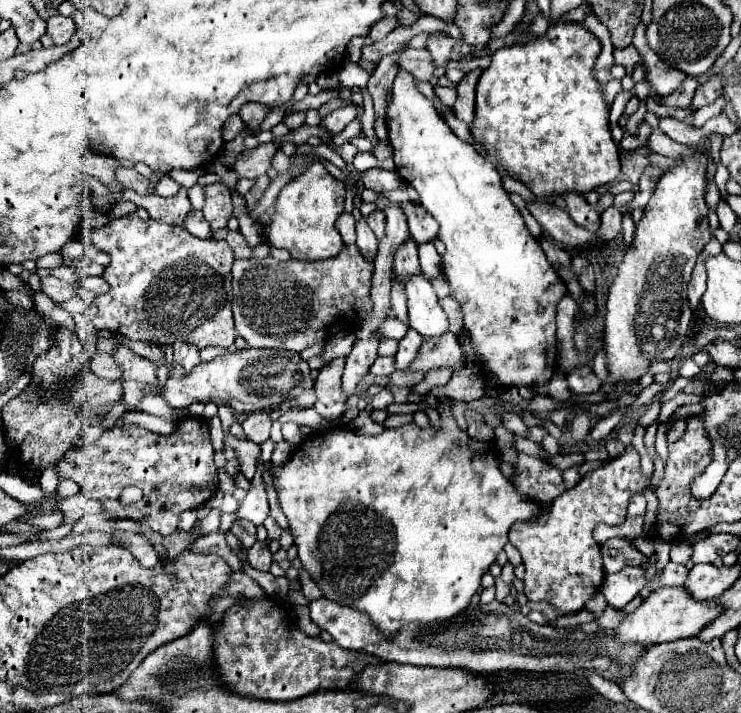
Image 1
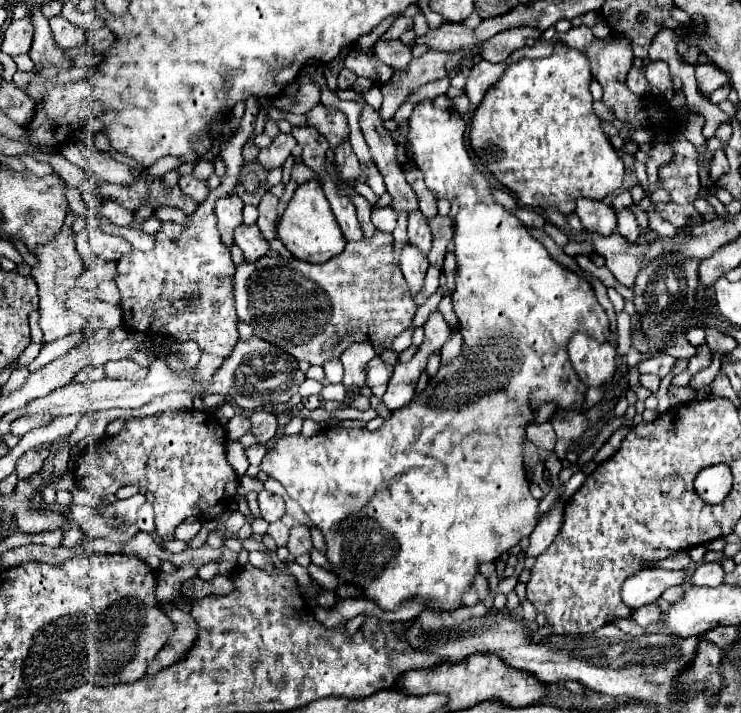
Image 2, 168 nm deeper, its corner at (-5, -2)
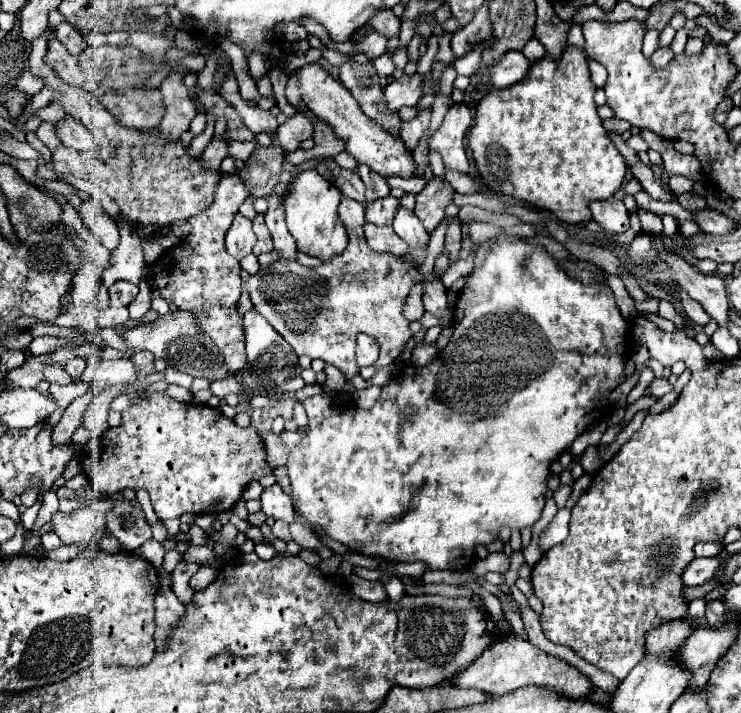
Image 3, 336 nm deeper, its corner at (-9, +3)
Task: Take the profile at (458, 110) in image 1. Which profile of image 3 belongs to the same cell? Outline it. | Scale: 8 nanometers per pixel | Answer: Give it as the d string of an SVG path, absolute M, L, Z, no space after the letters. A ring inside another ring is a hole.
M508 51L508 55L500 59L500 63L494 63L488 69L488 79L494 89L504 89L524 79L528 69L530 69L530 61L520 51Z

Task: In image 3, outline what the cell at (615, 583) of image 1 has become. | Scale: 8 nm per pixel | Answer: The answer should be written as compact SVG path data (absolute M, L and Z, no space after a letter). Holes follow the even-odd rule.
M702 557L702 559L694 559L686 571L682 571L682 583L686 587L696 587L696 585L704 585L706 581L710 581L716 571L718 571L720 563L716 557Z

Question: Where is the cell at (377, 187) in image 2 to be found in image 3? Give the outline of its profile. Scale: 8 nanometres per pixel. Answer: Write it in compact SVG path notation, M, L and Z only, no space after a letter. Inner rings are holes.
M318 63L304 65L298 73L300 79L300 93L306 107L322 121L326 121L334 135L346 143L346 153L350 153L358 163L368 165L382 177L410 177L414 171L412 153L404 147L402 139L382 131L376 123L372 123L358 107L352 93L332 75L328 75Z

